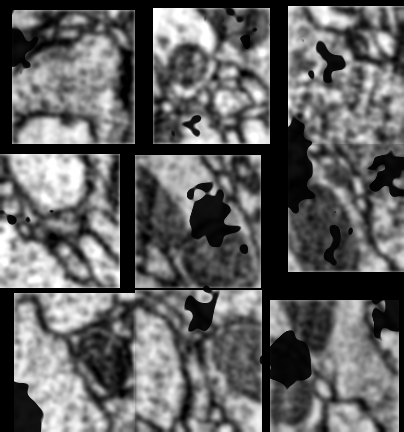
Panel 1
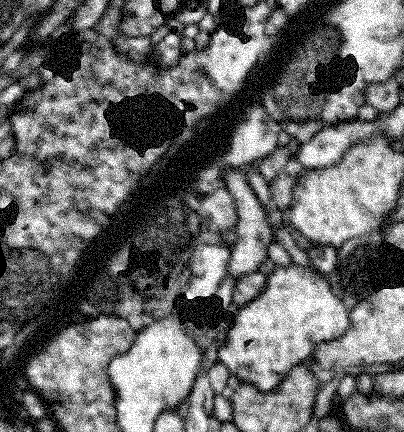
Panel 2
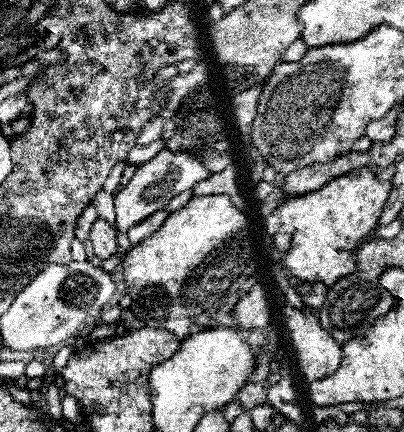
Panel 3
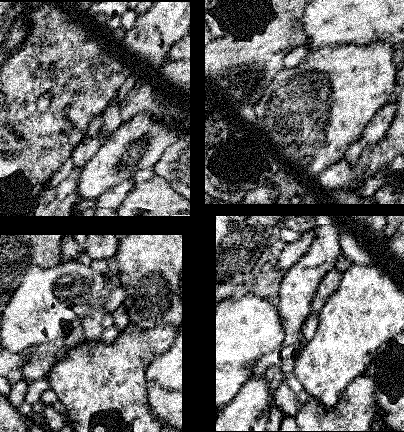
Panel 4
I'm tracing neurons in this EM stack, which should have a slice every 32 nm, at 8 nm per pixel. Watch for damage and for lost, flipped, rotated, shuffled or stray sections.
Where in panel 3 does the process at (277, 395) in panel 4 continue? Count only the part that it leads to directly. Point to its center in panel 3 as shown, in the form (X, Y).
(262, 415)

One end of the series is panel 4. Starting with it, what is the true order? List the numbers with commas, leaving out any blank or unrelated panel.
4, 1, 3, 2

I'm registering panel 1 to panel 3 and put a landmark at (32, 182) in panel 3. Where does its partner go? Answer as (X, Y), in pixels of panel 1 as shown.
(303, 43)

